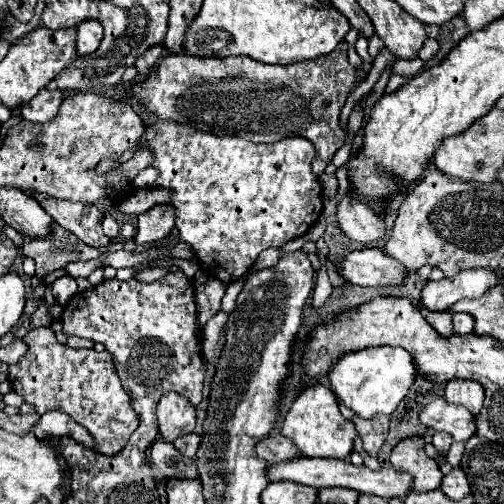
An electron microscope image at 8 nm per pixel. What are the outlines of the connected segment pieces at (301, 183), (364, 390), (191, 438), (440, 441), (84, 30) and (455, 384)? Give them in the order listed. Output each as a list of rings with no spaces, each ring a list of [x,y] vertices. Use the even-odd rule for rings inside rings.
[[[158,120],[146,128],[144,140],[154,152],[154,166],[160,170],[158,186],[174,192],[170,204],[176,208],[180,238],[194,248],[200,268],[222,282],[242,278],[262,250],[278,248],[288,240],[306,234],[320,218],[322,188],[310,168],[314,146],[306,142],[306,138],[294,136],[274,144],[252,144],[242,138],[218,138],[176,122]]]
[[[364,348],[344,354],[330,368],[328,378],[334,396],[342,404],[360,418],[372,418],[376,414],[392,414],[396,410],[398,402],[408,394],[408,388],[416,378],[416,366],[412,364],[412,356],[402,348]]]
[[[192,432],[192,434],[188,434],[188,436],[182,436],[182,438],[174,440],[172,444],[174,444],[174,446],[176,446],[184,456],[194,458],[196,452],[198,452],[198,448],[200,448],[200,442],[202,442],[202,434]]]
[[[436,432],[434,434],[434,440],[432,440],[432,444],[436,446],[436,450],[440,452],[440,456],[436,458],[438,460],[438,464],[442,464],[446,458],[444,458],[444,454],[450,450],[450,444],[452,444],[452,436],[450,434],[446,434],[446,432]]]
[[[92,18],[86,20],[86,22],[80,22],[76,26],[76,48],[78,48],[78,54],[90,54],[98,48],[102,40],[102,24],[100,22],[94,22]]]
[[[452,380],[446,384],[444,398],[450,404],[460,404],[468,408],[472,416],[478,416],[484,402],[484,388],[472,380]]]

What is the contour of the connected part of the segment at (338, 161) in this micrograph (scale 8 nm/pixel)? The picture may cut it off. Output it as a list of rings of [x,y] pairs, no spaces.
[[[353,138],[349,142],[345,143],[345,145],[337,150],[336,154],[334,154],[332,162],[337,168],[343,166],[349,160],[352,140]]]

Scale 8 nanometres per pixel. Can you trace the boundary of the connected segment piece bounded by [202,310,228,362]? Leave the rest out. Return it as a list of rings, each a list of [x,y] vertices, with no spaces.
[[[222,310],[216,314],[216,316],[212,316],[210,320],[208,320],[208,324],[204,326],[204,330],[202,331],[202,354],[205,362],[210,362],[215,355],[215,347],[218,344],[218,340],[220,340],[220,336],[222,336],[222,332],[224,332],[224,326],[226,326],[226,320],[228,320],[228,314],[224,314]]]

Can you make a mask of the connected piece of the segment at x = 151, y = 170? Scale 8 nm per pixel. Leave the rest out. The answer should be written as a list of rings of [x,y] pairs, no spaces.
[[[150,166],[141,172],[132,180],[132,184],[136,188],[146,188],[154,186],[159,172],[154,167]]]

